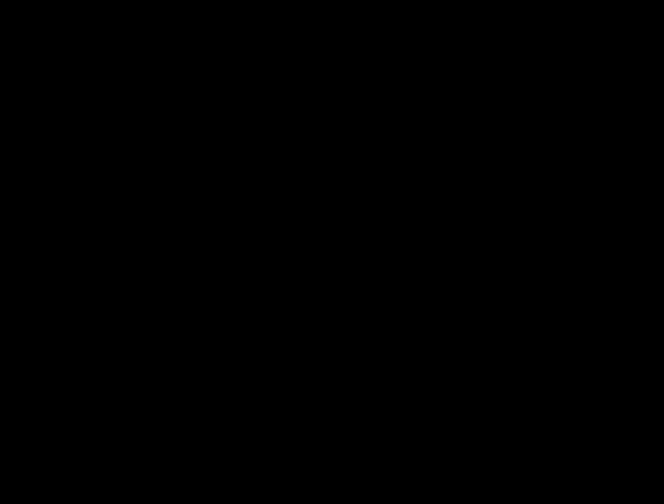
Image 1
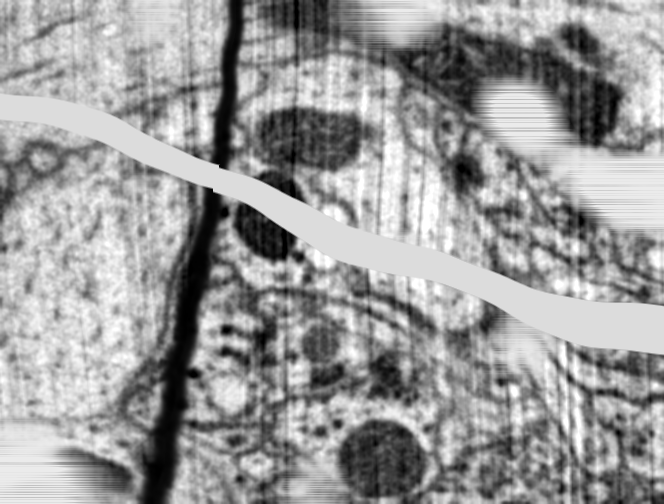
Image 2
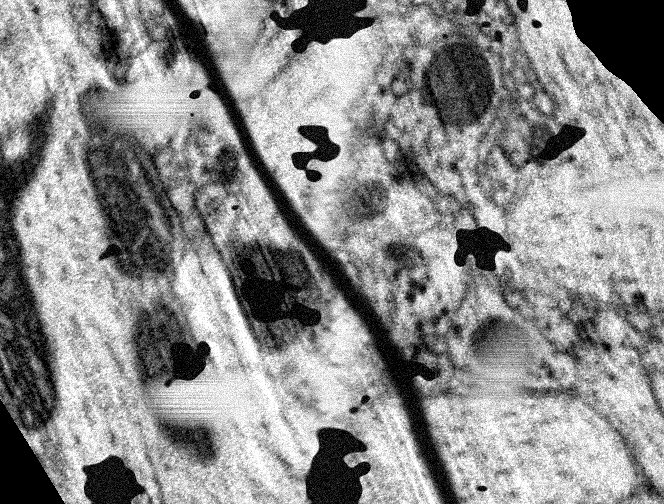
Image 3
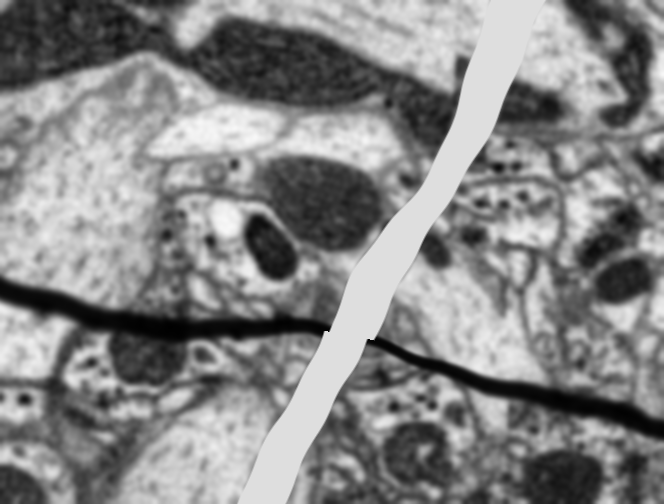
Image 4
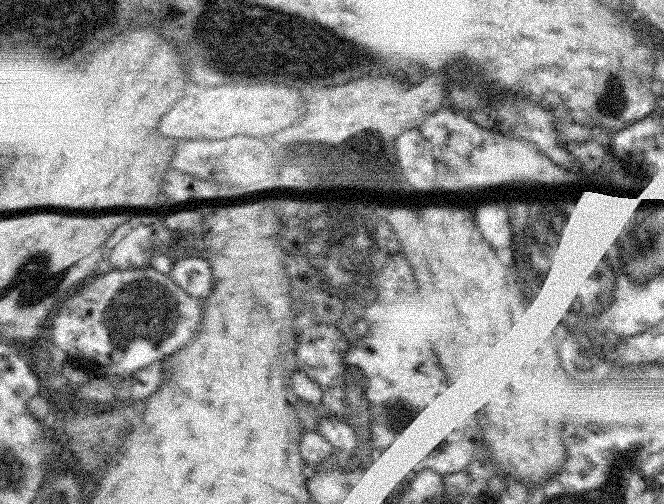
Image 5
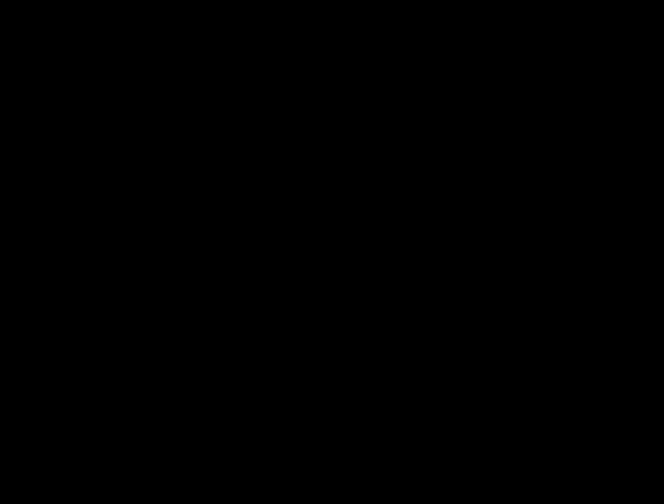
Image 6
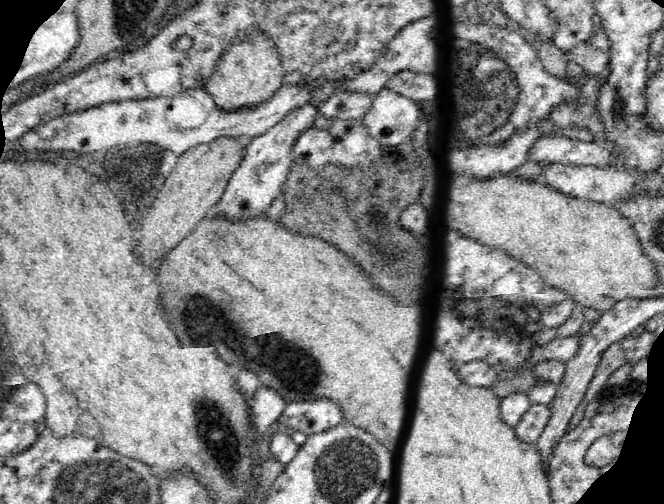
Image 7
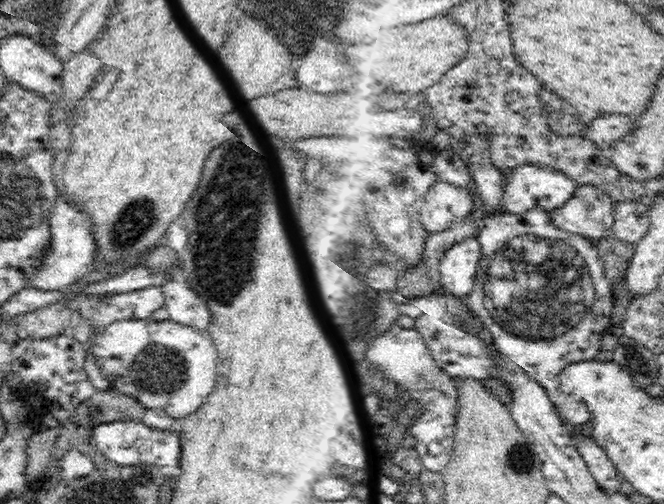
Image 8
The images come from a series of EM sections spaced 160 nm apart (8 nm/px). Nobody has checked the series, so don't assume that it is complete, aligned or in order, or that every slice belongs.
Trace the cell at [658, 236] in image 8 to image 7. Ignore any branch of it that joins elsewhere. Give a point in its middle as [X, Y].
[524, 7]

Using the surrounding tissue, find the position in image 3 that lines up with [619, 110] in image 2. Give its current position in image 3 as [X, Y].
[90, 73]

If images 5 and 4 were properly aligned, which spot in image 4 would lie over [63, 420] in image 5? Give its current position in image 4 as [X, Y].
[63, 449]

